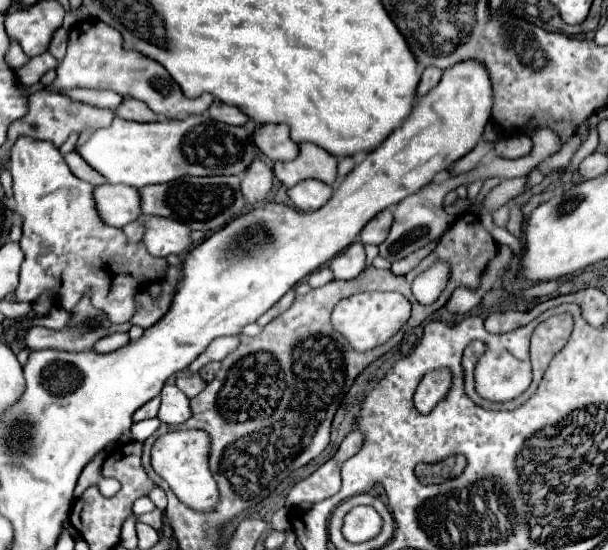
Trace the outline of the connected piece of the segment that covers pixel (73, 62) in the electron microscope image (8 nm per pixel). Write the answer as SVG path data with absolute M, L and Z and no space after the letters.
M84 20L78 22L70 30L68 40L68 54L58 64L58 76L54 84L46 86L50 92L62 92L68 88L100 88L100 90L114 90L120 96L132 96L136 100L142 100L148 104L148 108L160 116L166 116L170 120L190 114L202 114L210 108L214 98L210 94L202 94L200 98L186 98L180 90L180 86L170 78L166 68L158 64L156 60L124 48L124 38L118 30L108 26L102 20Z

